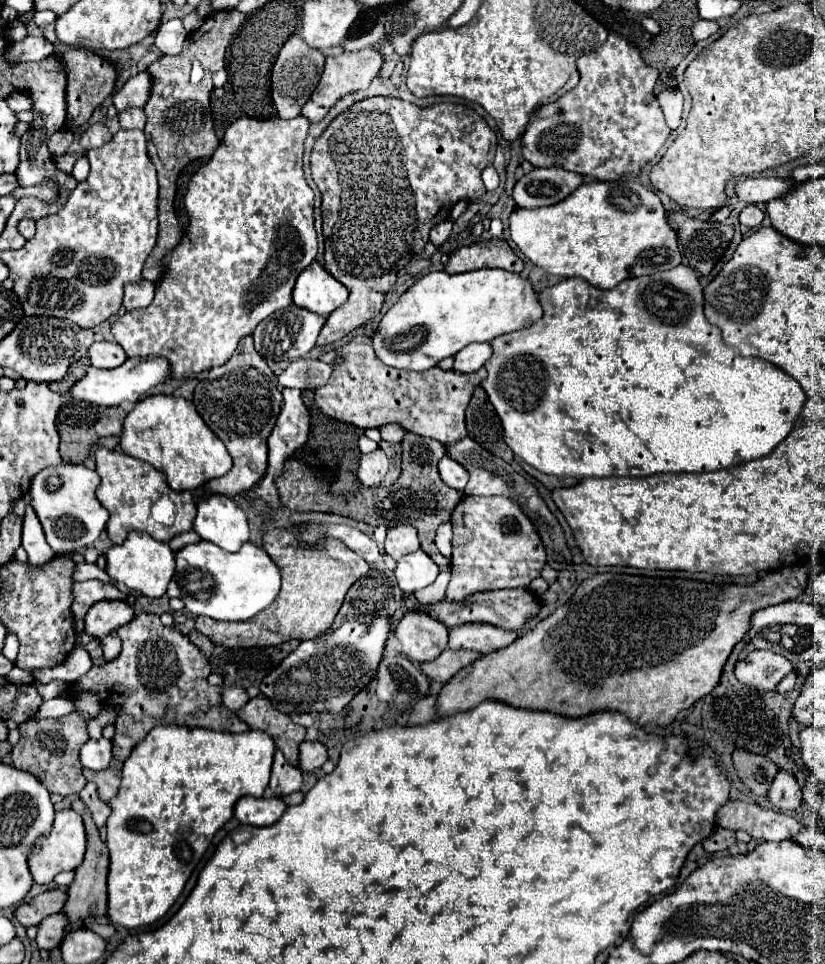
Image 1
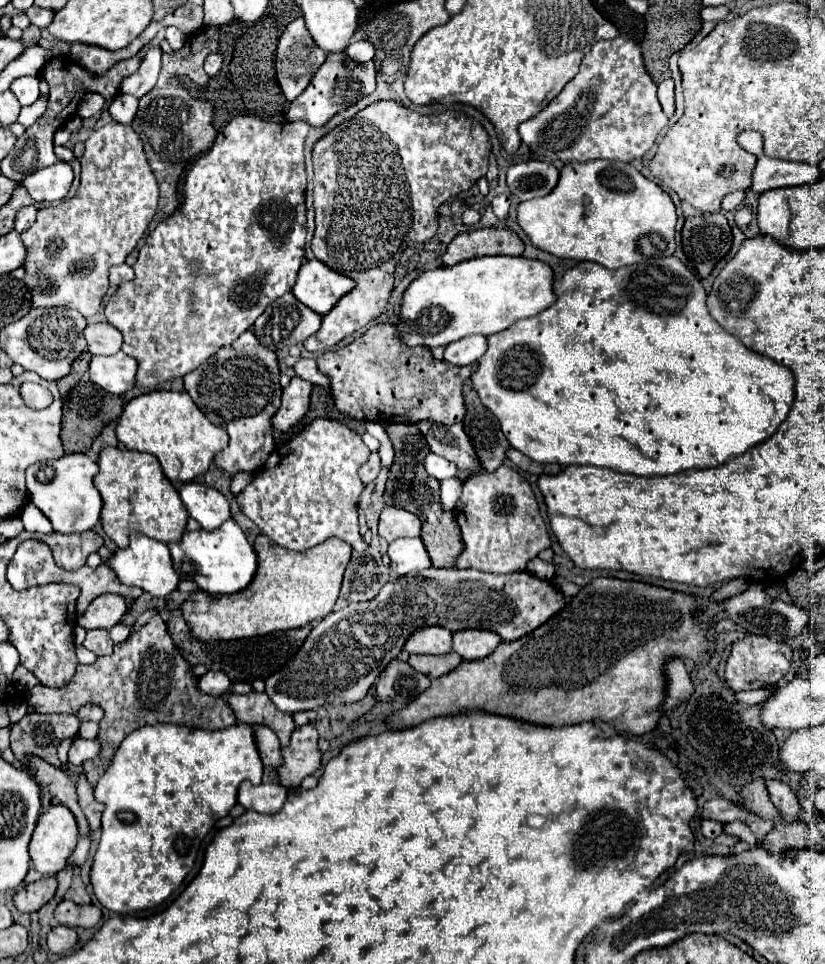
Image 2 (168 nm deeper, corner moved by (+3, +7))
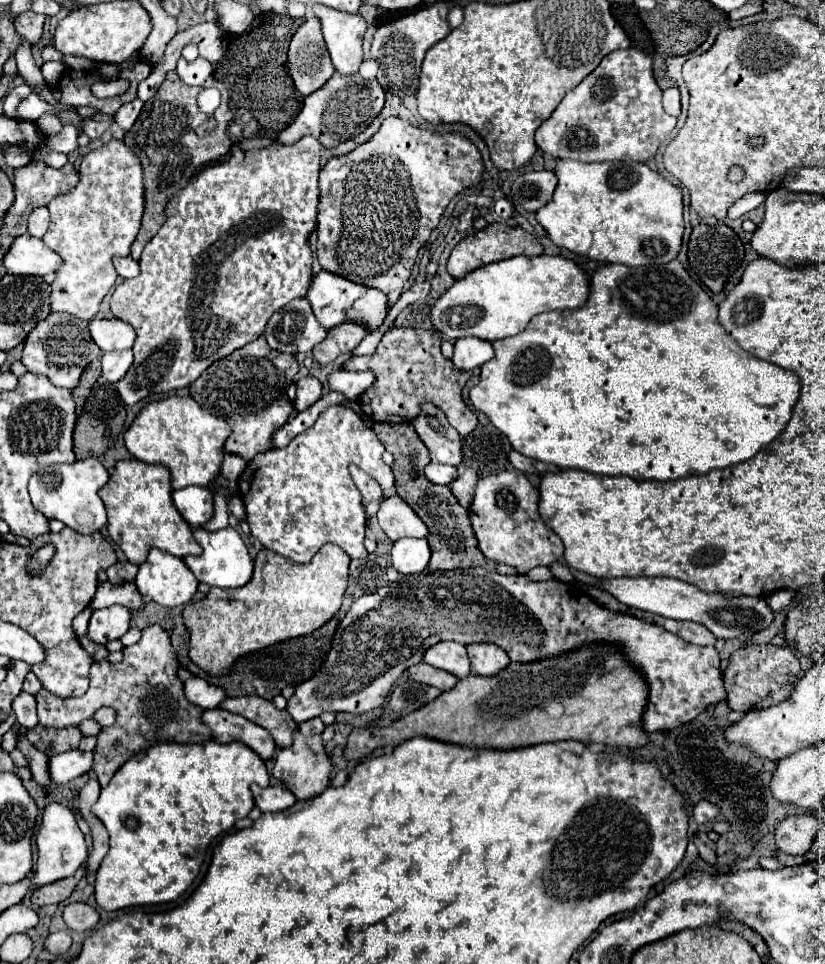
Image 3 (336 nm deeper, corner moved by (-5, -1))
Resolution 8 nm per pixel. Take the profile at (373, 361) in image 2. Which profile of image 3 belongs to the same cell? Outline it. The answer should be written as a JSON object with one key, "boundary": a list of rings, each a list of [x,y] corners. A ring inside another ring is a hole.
{"boundary":[[[390,328],[374,354],[348,358],[344,362],[346,370],[372,370],[376,374],[376,382],[360,396],[362,412],[376,422],[406,422],[412,420],[422,402],[430,400],[444,410],[450,424],[458,430],[460,436],[468,436],[476,426],[476,414],[466,408],[462,402],[462,386],[464,378],[460,370],[454,368],[452,360],[444,358],[440,352],[440,338],[428,330],[414,328]]]}

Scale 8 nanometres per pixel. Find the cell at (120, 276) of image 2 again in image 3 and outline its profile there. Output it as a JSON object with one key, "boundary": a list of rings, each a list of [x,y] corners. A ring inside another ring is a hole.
{"boundary":[[[114,256],[112,262],[114,262],[114,268],[116,268],[116,272],[118,272],[120,278],[134,278],[140,272],[138,262],[132,260],[130,256]]]}

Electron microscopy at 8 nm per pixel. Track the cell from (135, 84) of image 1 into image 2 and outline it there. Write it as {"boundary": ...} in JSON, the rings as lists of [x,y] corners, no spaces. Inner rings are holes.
{"boundary":[[[160,46],[150,48],[150,52],[146,52],[146,56],[142,58],[140,68],[122,80],[120,94],[132,94],[136,98],[142,98],[144,94],[148,94],[156,86],[156,80],[158,80],[160,56],[162,56]]]}

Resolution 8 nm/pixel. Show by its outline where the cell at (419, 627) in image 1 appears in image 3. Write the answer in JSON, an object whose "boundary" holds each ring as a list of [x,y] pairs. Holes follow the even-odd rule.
{"boundary":[[[438,642],[436,646],[426,650],[424,662],[454,674],[456,678],[466,678],[470,674],[470,660],[466,654],[466,646],[458,642]]]}

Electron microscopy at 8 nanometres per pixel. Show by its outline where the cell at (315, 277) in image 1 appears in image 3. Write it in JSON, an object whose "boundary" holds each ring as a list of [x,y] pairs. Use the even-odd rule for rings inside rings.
{"boundary":[[[318,272],[314,276],[314,282],[308,290],[308,296],[306,296],[312,304],[312,310],[314,310],[314,316],[318,318],[318,322],[328,330],[332,326],[338,326],[338,324],[344,324],[344,322],[356,322],[356,324],[362,324],[368,328],[368,332],[374,332],[382,326],[382,322],[386,320],[388,316],[388,310],[390,310],[390,304],[388,304],[388,298],[376,290],[376,288],[368,288],[368,286],[362,286],[362,284],[354,284],[342,276],[336,276],[332,272]]]}

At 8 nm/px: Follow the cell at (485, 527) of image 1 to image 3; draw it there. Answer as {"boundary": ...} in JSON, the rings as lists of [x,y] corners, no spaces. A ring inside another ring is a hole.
{"boundary":[[[504,470],[478,482],[474,502],[470,506],[470,520],[486,558],[514,566],[518,574],[526,574],[536,566],[550,566],[562,558],[564,544],[540,518],[538,500],[538,490],[524,478],[522,472]]]}

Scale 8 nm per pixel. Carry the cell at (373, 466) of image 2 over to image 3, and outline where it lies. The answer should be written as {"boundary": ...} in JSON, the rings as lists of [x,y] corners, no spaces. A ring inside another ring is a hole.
{"boundary":[[[350,468],[350,472],[352,472],[352,478],[354,478],[354,484],[358,486],[358,490],[362,494],[364,504],[368,504],[372,500],[378,500],[382,496],[382,488],[378,486],[378,482],[374,478],[370,478],[368,474],[364,474],[358,468]]]}

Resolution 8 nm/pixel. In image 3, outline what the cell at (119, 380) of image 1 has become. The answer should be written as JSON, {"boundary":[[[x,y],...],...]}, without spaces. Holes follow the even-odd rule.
{"boundary":[[[112,350],[102,356],[102,376],[108,382],[118,382],[132,364],[132,350]]]}

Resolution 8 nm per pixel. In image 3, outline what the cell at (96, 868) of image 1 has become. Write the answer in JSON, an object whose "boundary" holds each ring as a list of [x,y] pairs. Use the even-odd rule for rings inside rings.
{"boundary":[[[18,730],[18,742],[16,742],[16,748],[28,758],[32,778],[34,778],[40,786],[50,786],[50,776],[46,776],[46,760],[48,760],[48,756],[42,754],[40,750],[36,750],[36,748],[26,740],[24,732],[20,732],[20,730]]]}

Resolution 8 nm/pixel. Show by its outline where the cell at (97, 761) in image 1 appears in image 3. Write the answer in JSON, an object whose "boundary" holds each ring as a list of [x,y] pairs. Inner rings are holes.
{"boundary":[[[70,750],[48,760],[48,774],[54,784],[68,784],[70,780],[86,774],[92,768],[92,752]]]}

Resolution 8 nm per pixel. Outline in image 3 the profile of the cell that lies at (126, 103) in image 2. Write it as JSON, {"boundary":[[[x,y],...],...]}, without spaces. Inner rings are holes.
{"boundary":[[[132,100],[132,102],[128,102],[128,104],[124,104],[118,112],[116,112],[116,116],[114,116],[114,120],[116,120],[116,124],[118,126],[122,126],[124,130],[130,130],[132,128],[132,124],[136,122],[136,118],[138,118],[138,114],[140,114],[140,110],[142,110],[142,106],[144,106],[144,102],[142,100]]]}

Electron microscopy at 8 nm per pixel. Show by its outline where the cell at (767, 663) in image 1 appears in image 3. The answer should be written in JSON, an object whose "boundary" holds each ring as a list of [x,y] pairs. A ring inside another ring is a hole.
{"boundary":[[[774,644],[744,646],[730,656],[728,668],[722,674],[724,688],[728,692],[728,706],[736,712],[750,712],[780,704],[792,694],[798,680],[798,672],[800,662],[790,646],[774,646]]]}

